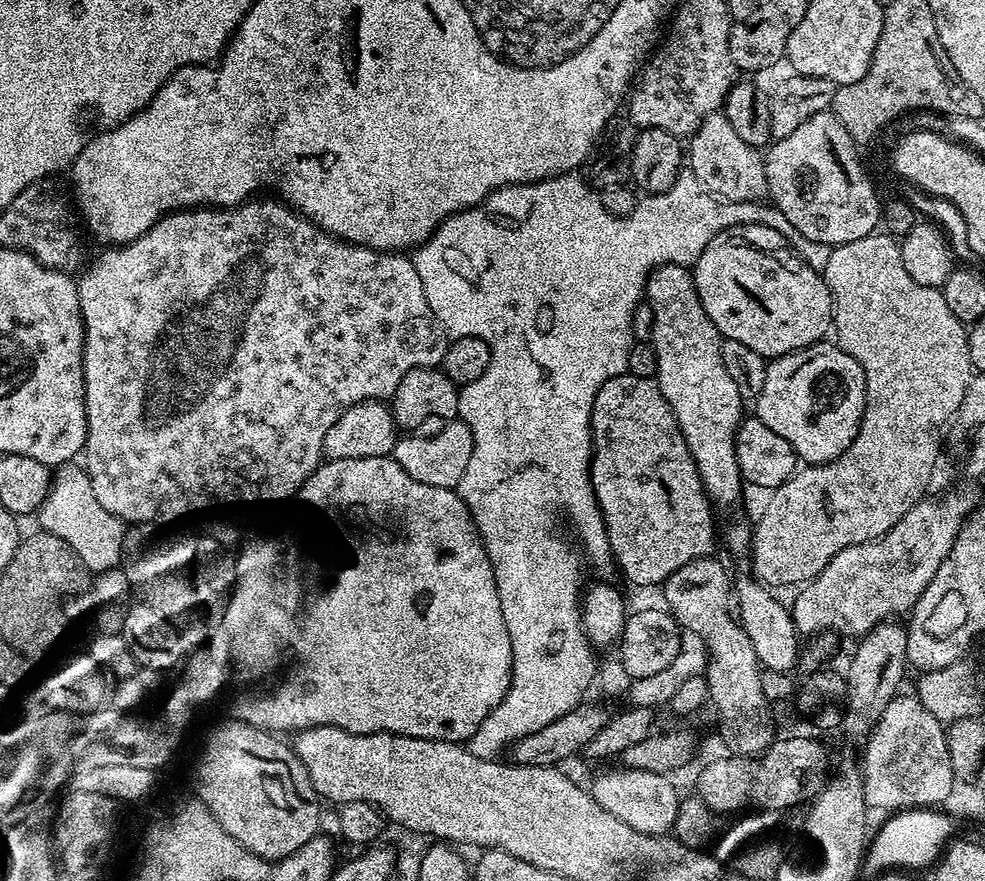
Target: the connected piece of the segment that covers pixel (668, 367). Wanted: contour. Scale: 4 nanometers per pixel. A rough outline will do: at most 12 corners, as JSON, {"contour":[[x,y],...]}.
{"contour":[[685,265],[648,275],[654,377],[716,506],[746,401]]}

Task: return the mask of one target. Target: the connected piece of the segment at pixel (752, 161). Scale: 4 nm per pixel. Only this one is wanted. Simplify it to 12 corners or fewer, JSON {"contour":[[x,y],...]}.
{"contour":[[723,111],[686,144],[686,164],[722,200],[768,196],[761,149]]}

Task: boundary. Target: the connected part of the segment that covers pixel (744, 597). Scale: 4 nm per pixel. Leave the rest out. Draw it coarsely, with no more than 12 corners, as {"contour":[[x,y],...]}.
{"contour":[[748,576],[734,608],[761,669],[791,673],[802,656],[789,605]]}

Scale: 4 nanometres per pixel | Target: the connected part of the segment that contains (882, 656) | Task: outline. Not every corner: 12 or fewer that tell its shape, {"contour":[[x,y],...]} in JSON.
{"contour":[[883,620],[848,660],[842,733],[863,749],[901,695],[908,630]]}

